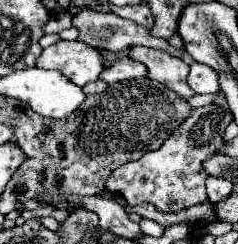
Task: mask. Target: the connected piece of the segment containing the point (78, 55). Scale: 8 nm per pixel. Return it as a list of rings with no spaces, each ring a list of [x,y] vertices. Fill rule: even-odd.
[[[58,41],[42,51],[36,67],[62,71],[72,83],[84,85],[88,81],[96,81],[104,71],[102,55],[94,47],[76,41]]]

